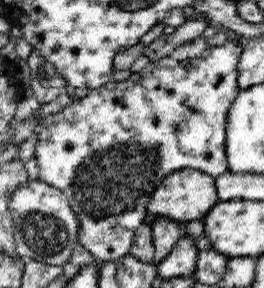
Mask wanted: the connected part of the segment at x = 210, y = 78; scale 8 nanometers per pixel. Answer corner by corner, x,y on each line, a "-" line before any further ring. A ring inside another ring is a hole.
240,37
240,41
227,41
223,45
211,46
206,48
200,55
190,60
188,67
182,67
180,61
170,58
170,56
159,59
155,62
150,62
138,73
131,73
131,75
122,82
114,82
113,80
102,85
102,87
96,87
89,89
89,92
84,97
76,97
72,99
68,107
64,107
59,113
46,117
43,121
40,121
36,125
34,134
38,135
38,145
36,145
35,157
38,169
40,169
40,180
43,180
47,185
60,189
70,202
72,209
78,216
80,221
80,227
78,230
79,245
86,249
86,252
92,254
94,258
98,259
98,263
114,262
124,255
129,253
129,248
132,242
134,242
134,229
138,229
138,226
144,221
144,217
148,215
146,212
146,205
148,205
148,197
152,196
152,193
158,188
158,185
162,184
162,181
170,176
170,173
179,171
185,168
194,169
202,173
206,173
215,179
225,175
227,173
228,162
226,162
226,123
230,107
233,105
234,98
238,95
238,61
243,50
243,44
245,39
-
194,117
200,117
200,121
204,123
199,131
194,131
192,137
192,131
194,127
190,125
190,119
-
201,137
206,137
206,153
202,155
188,155
184,153
182,149
187,145
195,145
201,142

